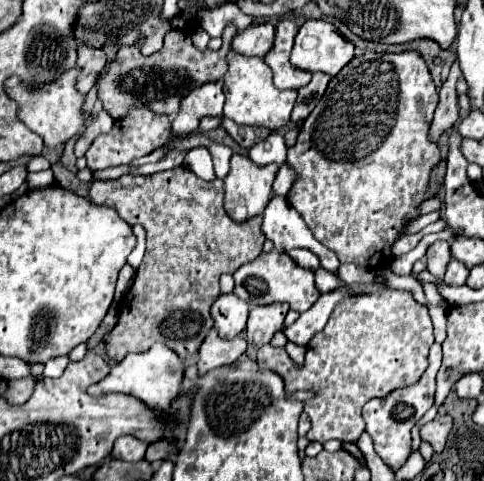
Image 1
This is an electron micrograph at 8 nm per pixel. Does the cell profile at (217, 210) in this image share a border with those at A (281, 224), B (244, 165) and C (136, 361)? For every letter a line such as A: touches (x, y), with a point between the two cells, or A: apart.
A: touches (260, 229)
B: touches (228, 214)
C: touches (150, 347)

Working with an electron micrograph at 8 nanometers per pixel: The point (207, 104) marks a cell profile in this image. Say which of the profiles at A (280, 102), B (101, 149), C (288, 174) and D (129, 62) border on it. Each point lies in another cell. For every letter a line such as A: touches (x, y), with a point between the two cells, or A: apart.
A: touches (224, 97)
B: touches (171, 126)
C: apart
D: touches (192, 89)

